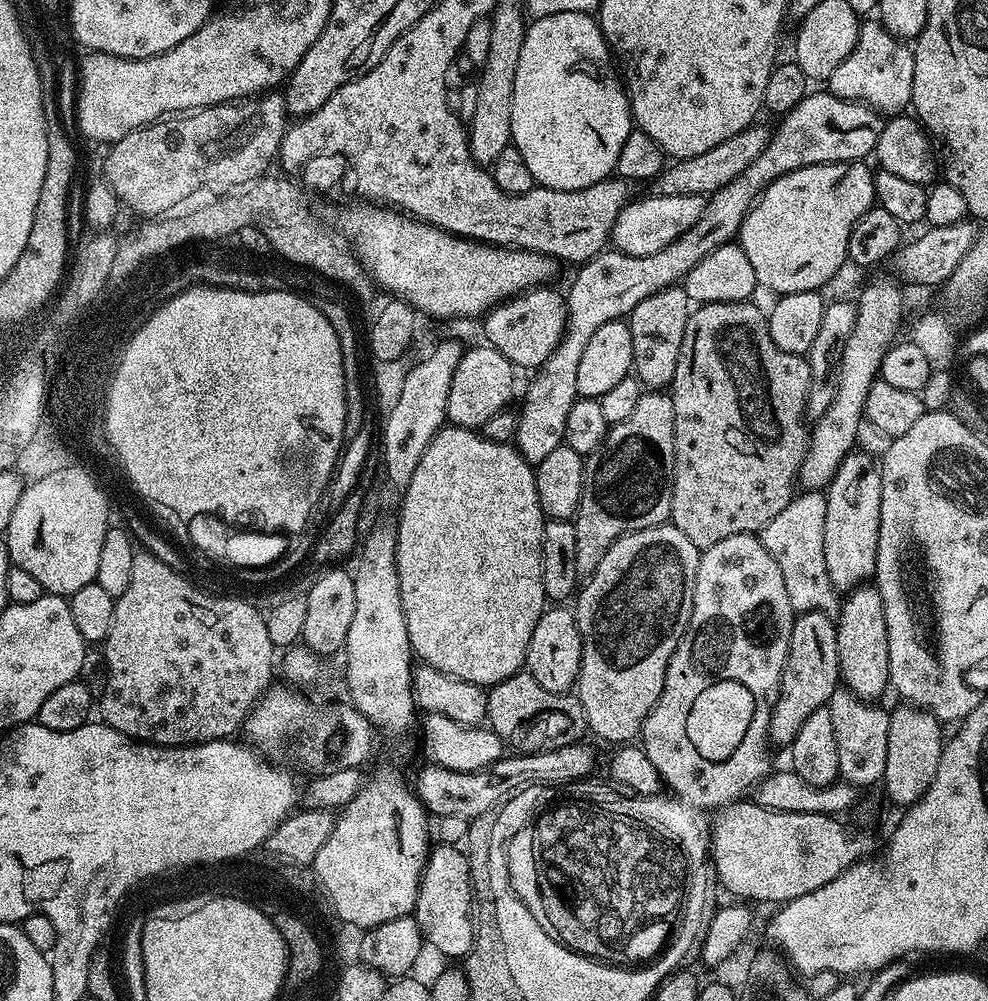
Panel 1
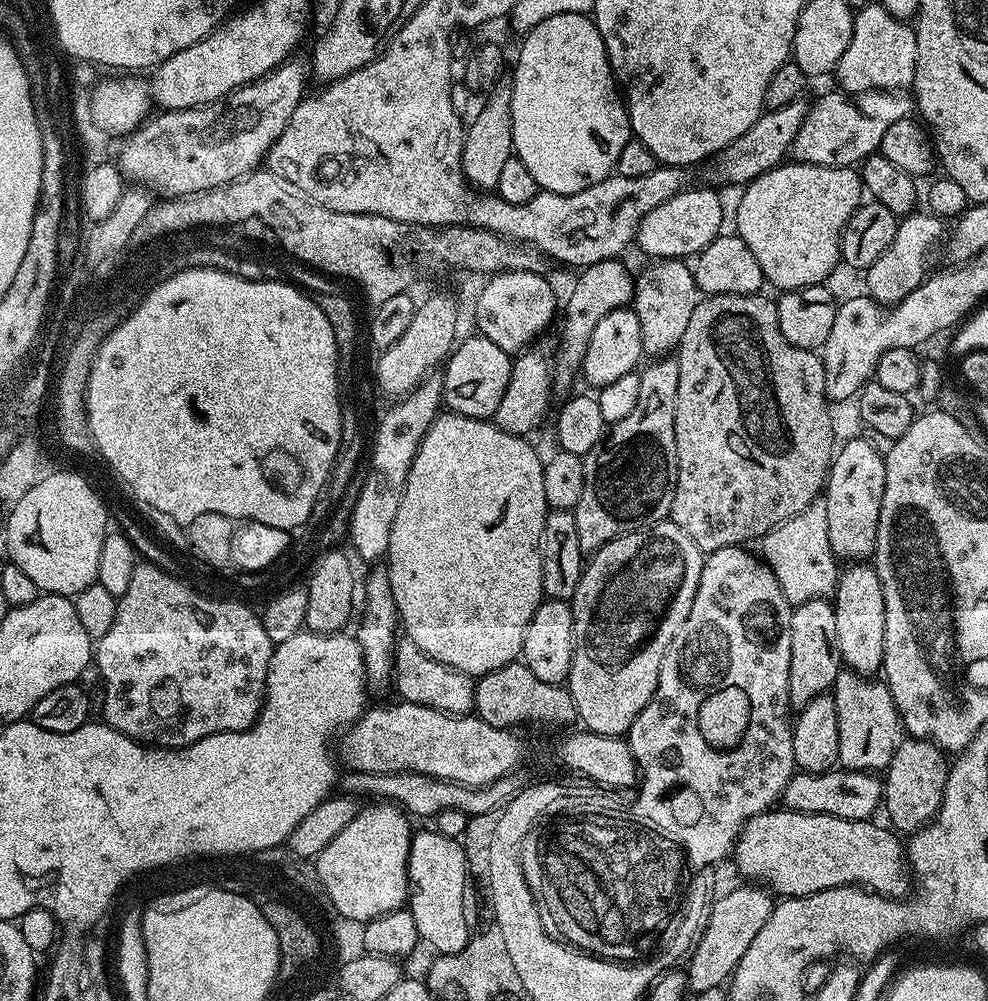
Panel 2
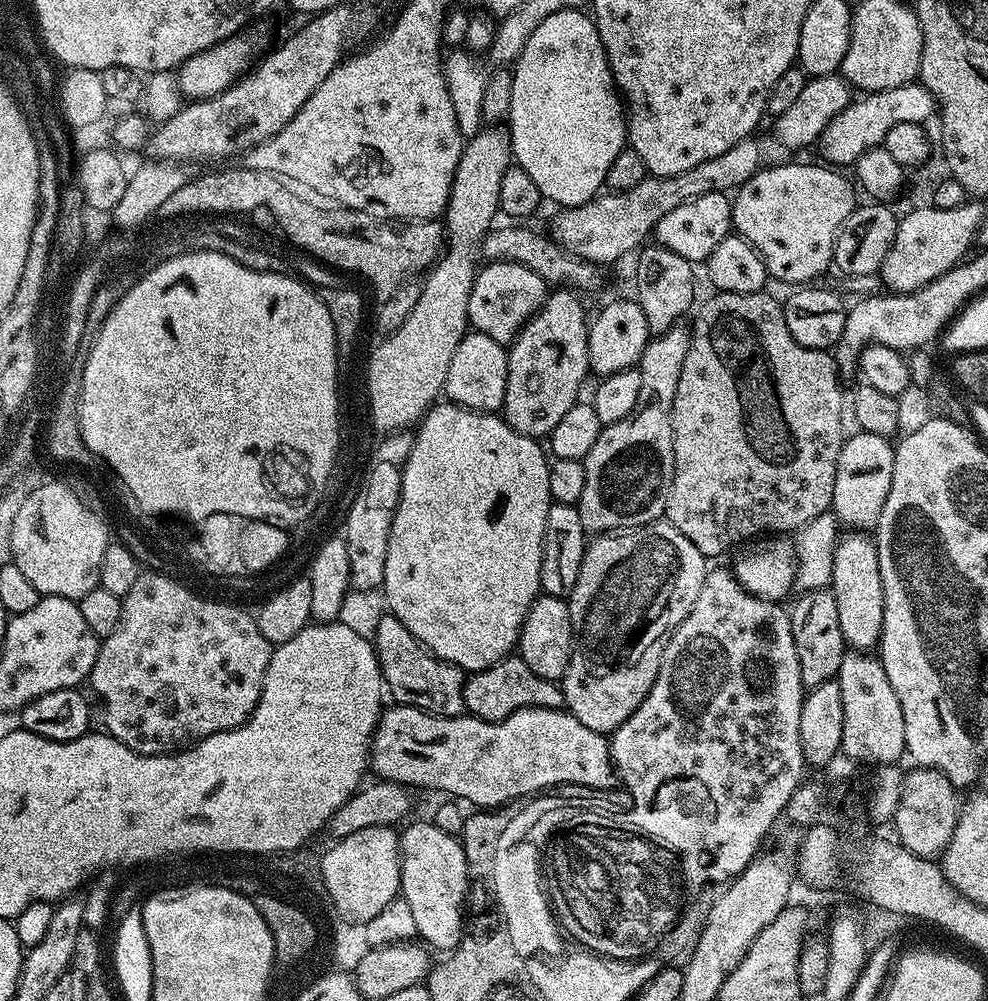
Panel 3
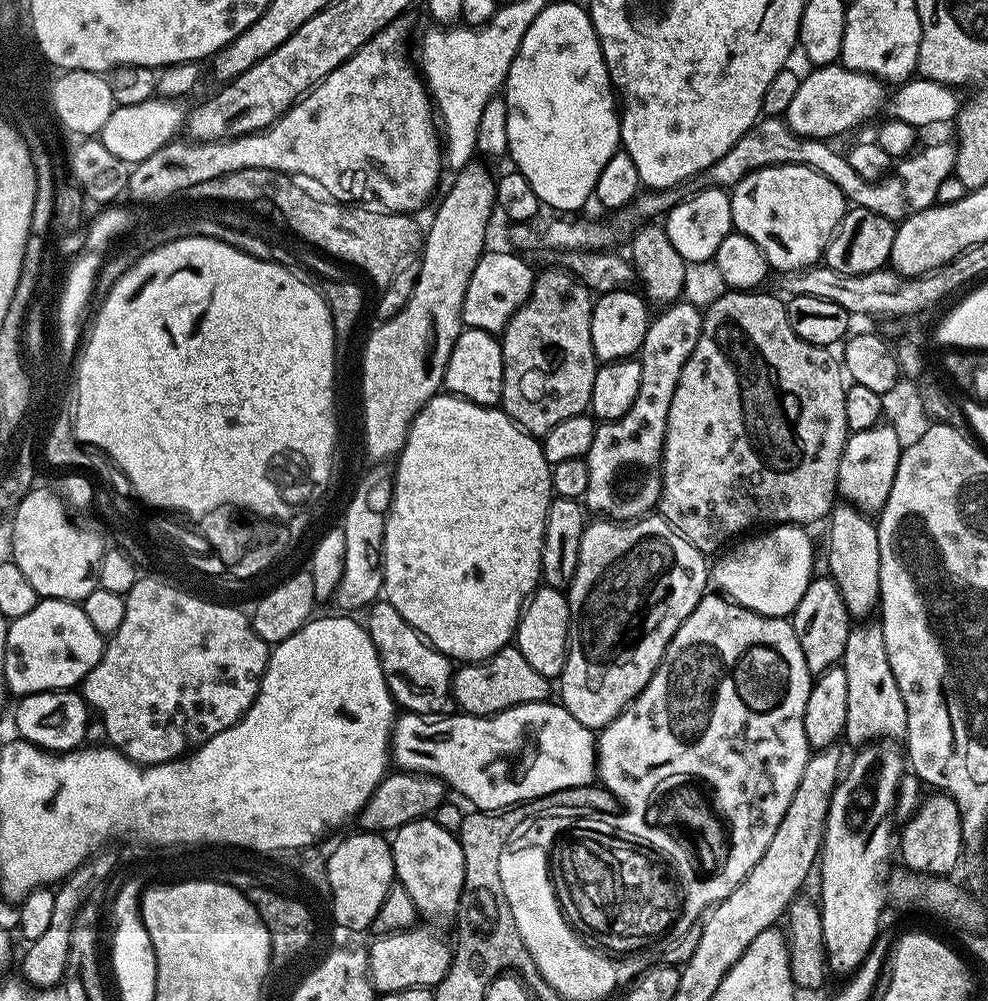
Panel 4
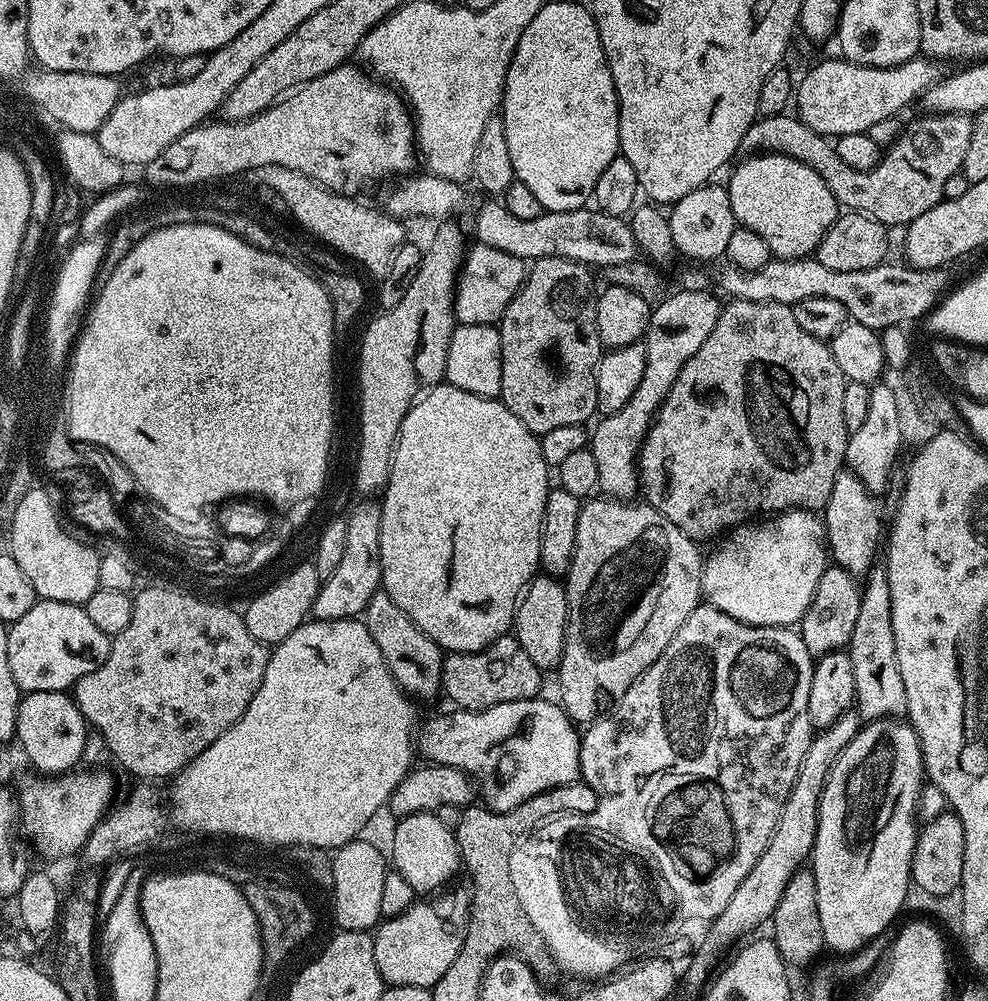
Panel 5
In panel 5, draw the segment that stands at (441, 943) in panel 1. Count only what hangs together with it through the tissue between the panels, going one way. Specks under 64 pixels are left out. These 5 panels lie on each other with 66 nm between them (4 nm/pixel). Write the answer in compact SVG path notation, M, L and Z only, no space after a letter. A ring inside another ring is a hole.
M435 812L414 813L413 816L403 817L397 824L400 825L392 832L392 856L390 852L390 864L394 871L402 874L402 878L406 878L418 894L436 894L451 885L456 871L462 868L455 831L442 826Z

